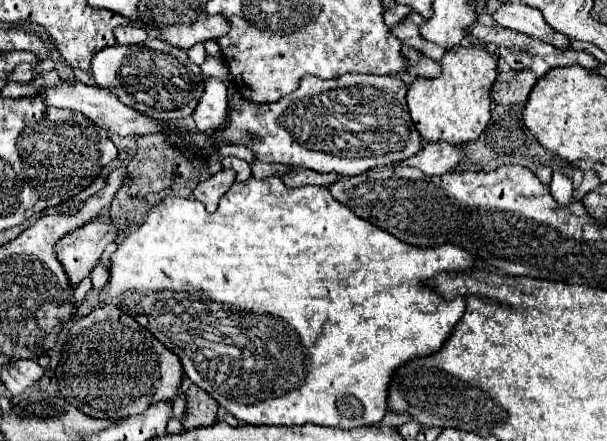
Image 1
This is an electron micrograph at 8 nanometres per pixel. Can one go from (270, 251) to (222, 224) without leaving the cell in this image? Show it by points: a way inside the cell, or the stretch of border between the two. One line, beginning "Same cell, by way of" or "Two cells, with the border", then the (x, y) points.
Same cell, by way of (248, 229)

